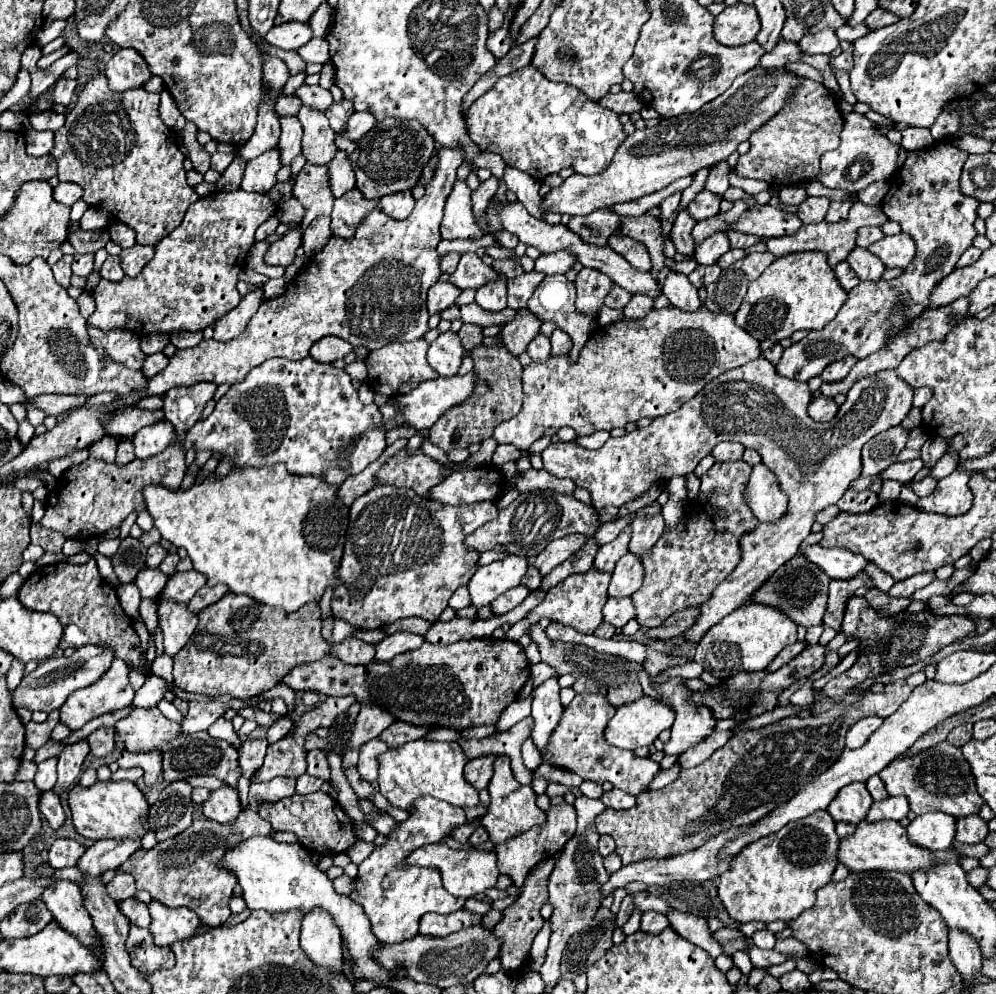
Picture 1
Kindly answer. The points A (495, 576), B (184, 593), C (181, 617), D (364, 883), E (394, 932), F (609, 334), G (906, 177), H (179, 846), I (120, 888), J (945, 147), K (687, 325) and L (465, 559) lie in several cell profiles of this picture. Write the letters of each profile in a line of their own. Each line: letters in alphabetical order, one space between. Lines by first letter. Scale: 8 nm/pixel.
A
B
C
D E
F K
G J
H
I
L

